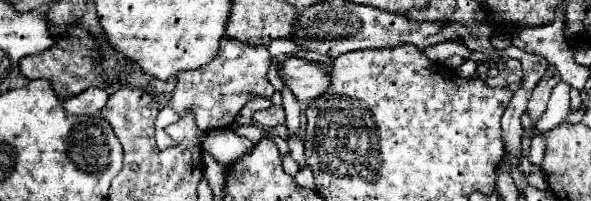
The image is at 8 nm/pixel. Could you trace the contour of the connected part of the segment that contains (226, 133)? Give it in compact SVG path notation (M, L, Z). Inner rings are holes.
M218 129L218 131L210 131L204 137L202 147L206 153L214 155L216 161L230 167L230 163L234 163L234 159L240 159L242 155L246 155L246 151L250 151L250 147L254 147L254 143L248 141L246 137L236 135L232 129Z

